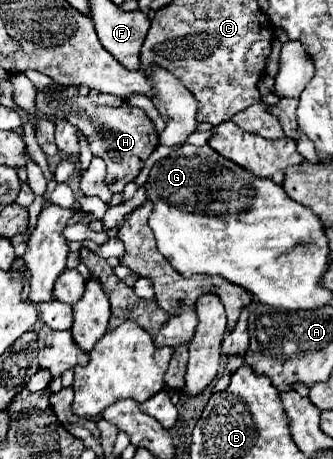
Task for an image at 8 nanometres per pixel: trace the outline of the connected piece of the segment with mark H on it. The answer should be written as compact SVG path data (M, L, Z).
M53 83L49 89L37 91L35 107L39 117L45 117L49 121L67 119L71 125L77 127L77 131L85 135L85 139L89 141L91 153L95 157L101 157L107 163L107 185L113 193L121 193L125 185L139 175L147 157L155 151L159 143L159 133L143 109L133 107L127 101L123 101L121 107L95 105L85 95L81 95L79 89L73 85L65 87L65 85Z

